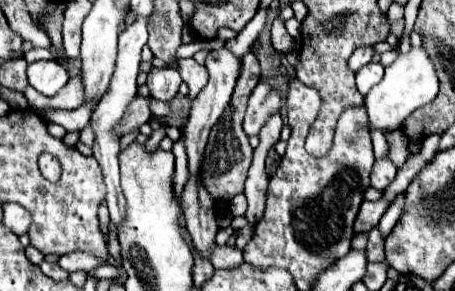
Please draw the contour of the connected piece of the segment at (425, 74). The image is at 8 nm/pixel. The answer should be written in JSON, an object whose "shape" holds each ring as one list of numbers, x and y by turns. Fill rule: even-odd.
{"shape":[[423,45,411,47,407,53,399,53,397,59,385,67,385,77,375,85,367,97,365,107,369,113,369,129,399,129,401,123,419,107,431,103,439,93,439,79,433,67,431,55,425,51]]}

